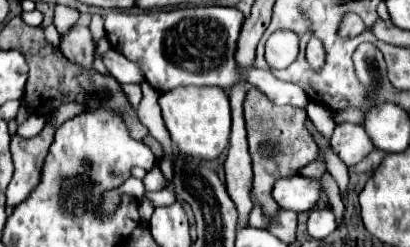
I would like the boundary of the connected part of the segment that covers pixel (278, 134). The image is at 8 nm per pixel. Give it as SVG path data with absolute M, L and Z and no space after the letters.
M251 87L247 91L245 103L245 127L247 127L247 139L249 139L249 153L253 159L253 195L257 203L263 207L267 215L273 215L279 211L279 205L275 199L271 199L271 187L281 177L295 175L303 165L309 165L317 159L319 147L315 145L311 133L305 129L305 109L291 107L291 105L275 105L265 93L261 93L257 87Z

